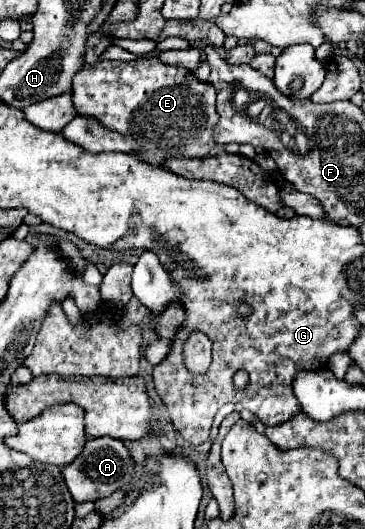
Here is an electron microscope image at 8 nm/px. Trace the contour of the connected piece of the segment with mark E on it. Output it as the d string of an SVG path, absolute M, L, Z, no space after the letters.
M157 57L137 61L99 61L77 71L77 77L73 77L71 93L78 115L90 116L111 131L133 137L143 147L139 157L153 165L161 165L161 157L167 153L179 153L183 157L205 157L215 147L213 127L219 121L215 111L215 89L213 85L195 79L195 75L185 67L165 65Z

